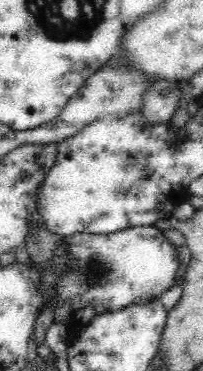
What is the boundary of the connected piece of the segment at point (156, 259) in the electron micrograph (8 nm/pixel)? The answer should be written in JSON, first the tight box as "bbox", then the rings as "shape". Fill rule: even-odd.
{"bbox":[53,226,181,313],"shape":[[[138,226],[109,234],[74,234],[64,238],[65,243],[69,245],[69,253],[75,257],[75,262],[59,281],[53,305],[70,303],[74,310],[78,310],[92,303],[96,307],[96,313],[120,311],[130,303],[142,305],[152,297],[159,298],[165,289],[176,285],[174,279],[178,275],[178,264],[181,263],[178,259],[178,250],[155,226]]]}

